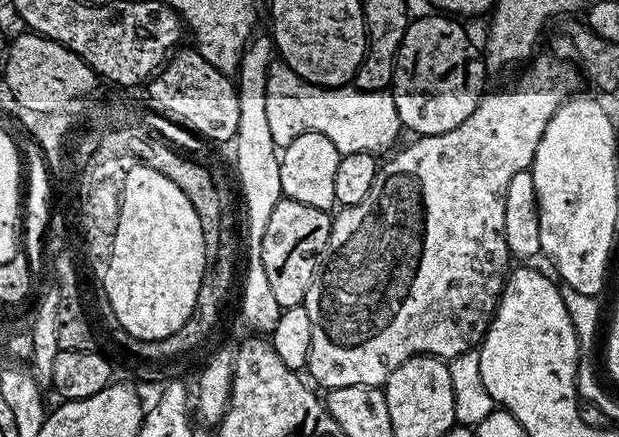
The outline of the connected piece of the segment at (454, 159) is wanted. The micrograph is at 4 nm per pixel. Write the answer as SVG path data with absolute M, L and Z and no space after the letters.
M534 56L528 62L529 77L533 81L525 81L514 89L497 89L486 92L481 102L455 127L446 133L436 133L430 137L418 136L417 141L410 143L406 149L398 148L392 154L389 162L382 164L375 175L375 183L371 183L371 191L361 202L344 206L341 214L333 217L333 226L329 232L329 242L325 245L325 252L318 264L317 275L314 277L311 287L307 291L303 302L307 311L307 319L311 319L311 347L309 348L309 363L307 373L310 373L325 391L338 389L339 387L355 387L356 385L384 386L387 378L396 371L401 364L412 357L440 357L452 359L472 353L485 339L485 333L493 317L497 314L497 304L501 301L501 294L505 292L505 282L511 272L511 258L505 228L503 227L503 215L507 212L507 187L514 175L519 171L529 169L535 159L535 151L539 147L539 139L543 139L543 131L547 131L547 123L555 115L559 106L574 96L573 93L580 87L583 77L580 72L565 59L556 56Z

